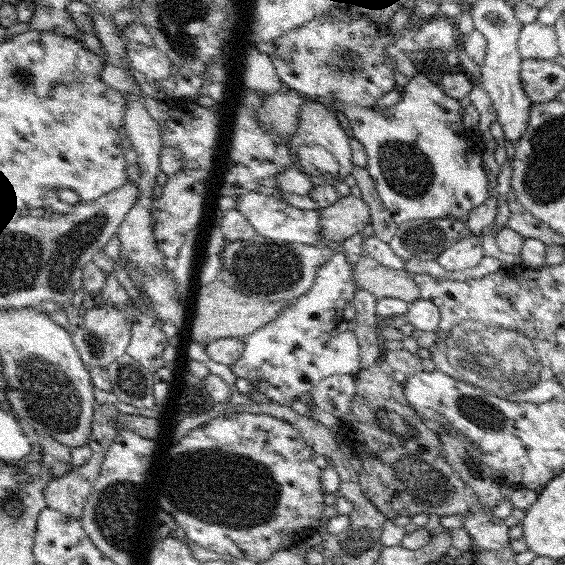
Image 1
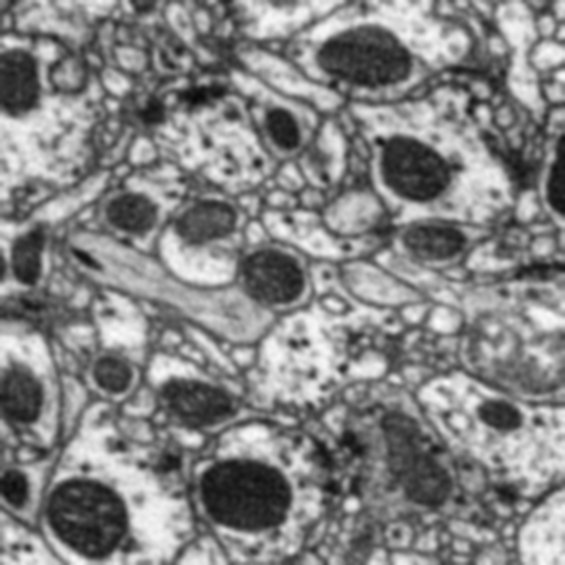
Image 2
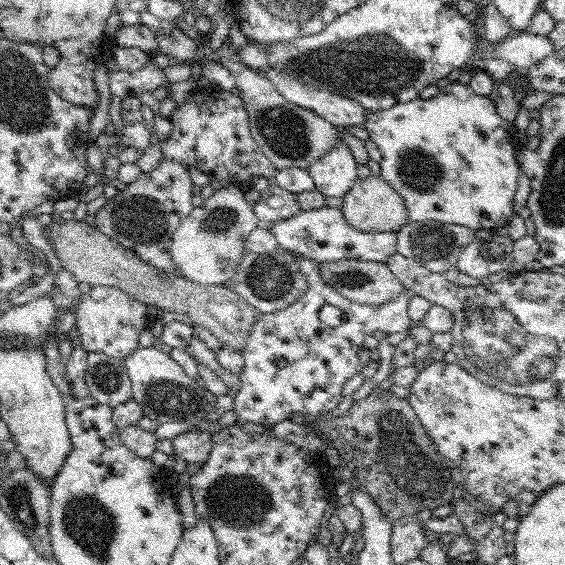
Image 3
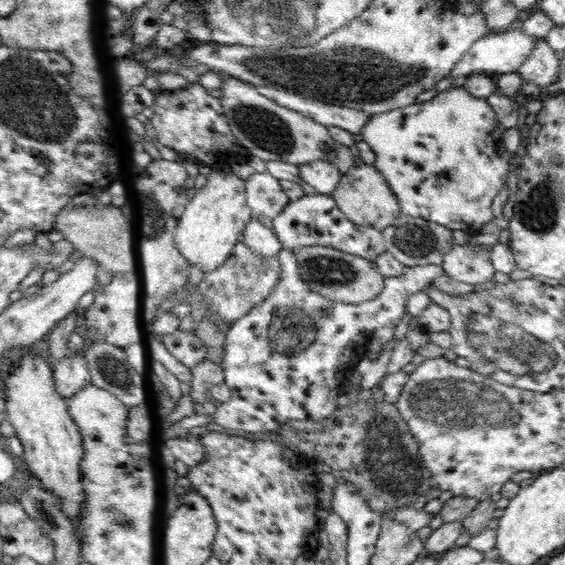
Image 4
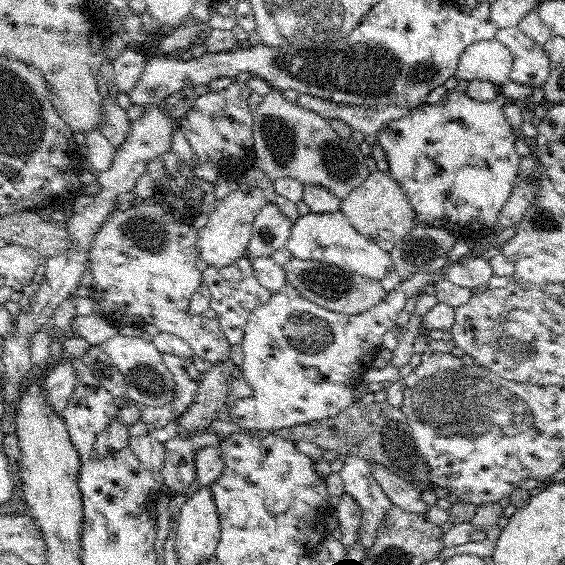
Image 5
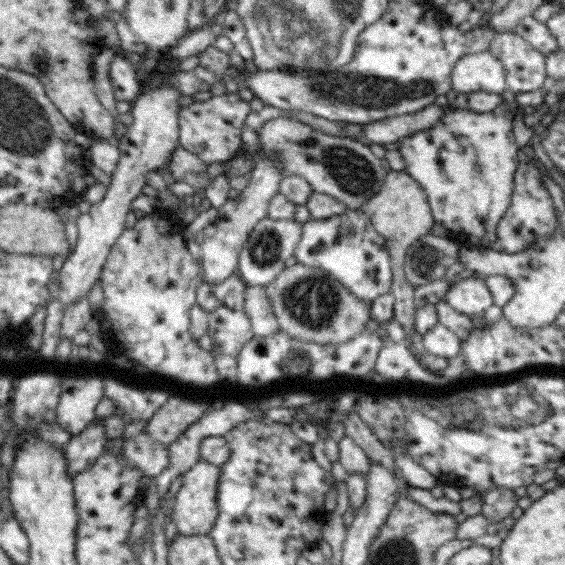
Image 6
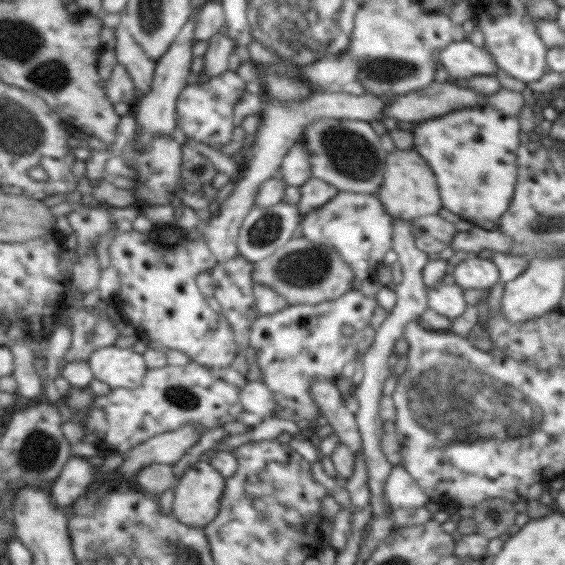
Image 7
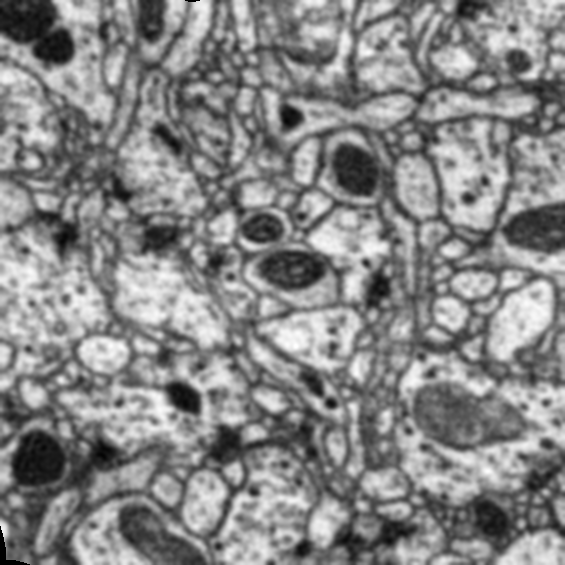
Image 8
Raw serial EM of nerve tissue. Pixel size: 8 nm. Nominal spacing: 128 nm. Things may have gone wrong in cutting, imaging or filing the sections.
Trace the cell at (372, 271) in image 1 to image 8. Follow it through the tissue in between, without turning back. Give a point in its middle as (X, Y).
(293, 273)

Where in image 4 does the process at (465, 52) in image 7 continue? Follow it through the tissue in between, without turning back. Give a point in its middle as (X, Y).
(504, 52)

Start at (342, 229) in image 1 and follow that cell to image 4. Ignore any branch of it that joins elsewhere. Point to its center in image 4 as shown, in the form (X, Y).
(363, 196)

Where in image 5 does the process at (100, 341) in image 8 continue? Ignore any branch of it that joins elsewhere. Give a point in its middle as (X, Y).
(146, 380)

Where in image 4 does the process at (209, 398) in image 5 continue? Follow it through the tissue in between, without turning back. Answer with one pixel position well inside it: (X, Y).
(208, 375)

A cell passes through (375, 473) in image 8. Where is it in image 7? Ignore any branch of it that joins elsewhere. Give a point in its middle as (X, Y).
(401, 491)

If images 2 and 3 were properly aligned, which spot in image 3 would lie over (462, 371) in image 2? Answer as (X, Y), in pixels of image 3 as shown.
(454, 367)

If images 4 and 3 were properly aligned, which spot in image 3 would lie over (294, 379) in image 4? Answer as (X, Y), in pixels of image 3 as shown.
(304, 374)

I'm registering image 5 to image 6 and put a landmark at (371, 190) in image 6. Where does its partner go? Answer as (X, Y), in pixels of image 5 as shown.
(360, 189)

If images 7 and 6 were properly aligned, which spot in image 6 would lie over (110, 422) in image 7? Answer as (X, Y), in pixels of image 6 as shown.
(109, 396)

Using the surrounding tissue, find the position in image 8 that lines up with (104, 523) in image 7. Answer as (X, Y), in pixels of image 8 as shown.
(113, 528)

